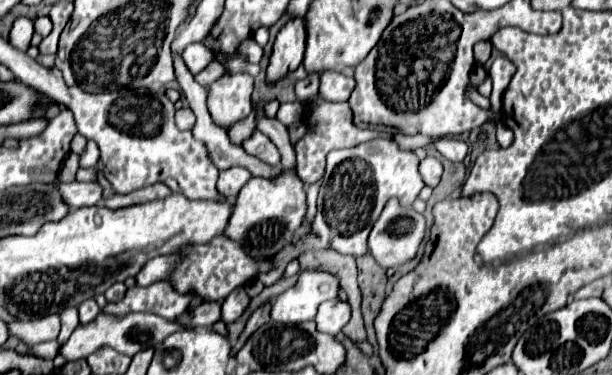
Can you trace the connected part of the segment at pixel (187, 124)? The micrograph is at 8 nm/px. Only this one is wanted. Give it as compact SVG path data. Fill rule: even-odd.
M190 108L176 110L176 116L174 118L176 118L176 126L180 130L190 130L194 126L194 122L196 122L196 116L194 116L194 112Z

